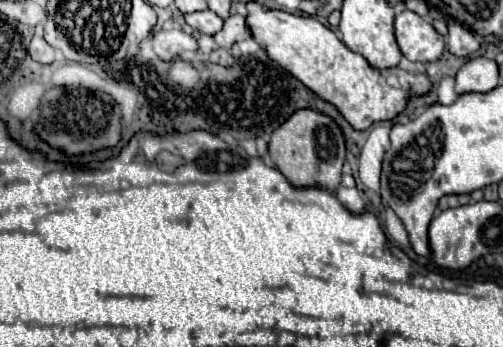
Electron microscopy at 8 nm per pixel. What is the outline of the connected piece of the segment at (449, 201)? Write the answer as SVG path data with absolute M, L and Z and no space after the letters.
M445 195L439 199L439 209L447 209L447 207L459 207L463 203L471 203L471 195Z

